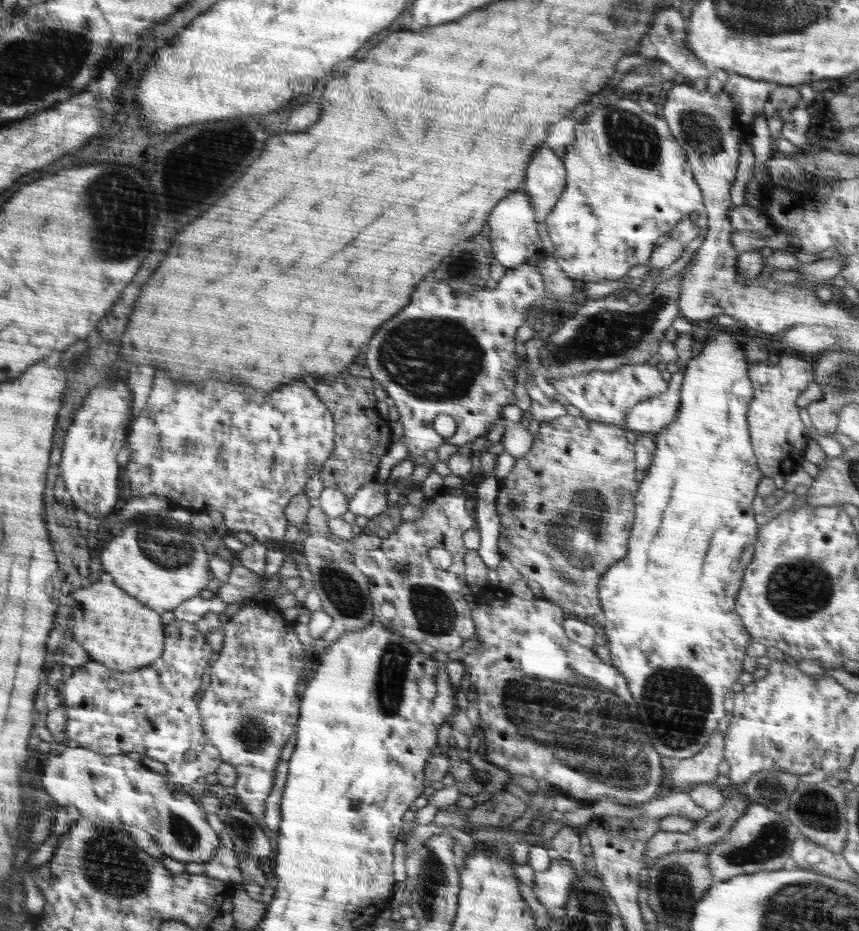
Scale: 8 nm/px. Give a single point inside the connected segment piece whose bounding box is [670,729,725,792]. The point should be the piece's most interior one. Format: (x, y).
(703, 767)

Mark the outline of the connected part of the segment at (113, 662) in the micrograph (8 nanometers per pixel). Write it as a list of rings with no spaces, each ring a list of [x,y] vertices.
[[[96,582],[75,590],[71,607],[74,612],[72,638],[86,649],[90,661],[128,672],[147,667],[161,658],[165,625],[161,614],[124,592],[116,583]]]

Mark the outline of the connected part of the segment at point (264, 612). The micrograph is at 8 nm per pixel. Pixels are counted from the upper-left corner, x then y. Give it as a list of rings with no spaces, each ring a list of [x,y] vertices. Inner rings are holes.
[[[272,599],[244,604],[228,623],[222,626],[224,644],[218,652],[218,660],[212,666],[210,686],[200,702],[201,726],[208,740],[214,744],[225,763],[235,768],[238,778],[234,790],[242,801],[243,809],[257,819],[262,819],[266,810],[266,801],[274,785],[276,764],[299,720],[300,699],[298,683],[304,678],[308,681],[314,674],[317,660],[311,659],[305,652],[302,642],[294,633],[294,623],[284,619],[282,609],[274,605]]]

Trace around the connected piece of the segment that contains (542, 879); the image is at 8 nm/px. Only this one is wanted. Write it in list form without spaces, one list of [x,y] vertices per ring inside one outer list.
[[[552,861],[551,865],[542,870],[542,872],[534,872],[534,887],[532,890],[538,898],[538,900],[544,905],[547,909],[560,907],[563,908],[574,890],[574,884],[578,880],[579,876],[576,875],[574,868],[568,861]]]

